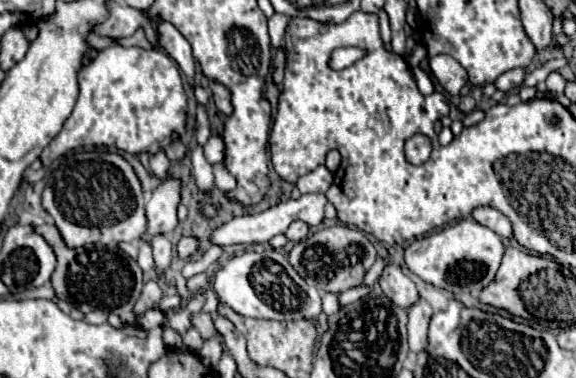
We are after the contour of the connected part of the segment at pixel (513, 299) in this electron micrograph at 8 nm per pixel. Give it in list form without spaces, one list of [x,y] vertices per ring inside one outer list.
[[[509,247],[503,255],[495,281],[481,291],[479,301],[527,319],[527,317],[531,317],[531,313],[527,311],[527,307],[523,303],[519,285],[529,281],[529,277],[537,275],[539,271],[541,271],[541,257],[535,257],[521,249]]]

